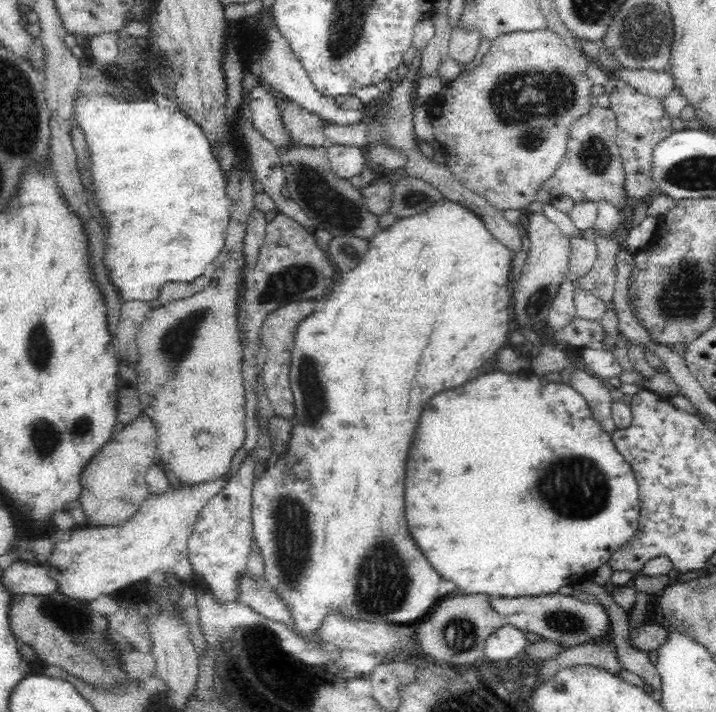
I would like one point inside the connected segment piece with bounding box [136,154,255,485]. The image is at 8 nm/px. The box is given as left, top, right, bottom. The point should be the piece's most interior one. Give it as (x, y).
(189, 374)

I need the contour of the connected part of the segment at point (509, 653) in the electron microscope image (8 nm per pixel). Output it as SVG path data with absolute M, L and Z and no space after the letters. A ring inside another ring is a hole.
M506 624L498 628L486 642L486 658L490 660L510 660L516 658L520 652L526 651L529 645L526 632Z

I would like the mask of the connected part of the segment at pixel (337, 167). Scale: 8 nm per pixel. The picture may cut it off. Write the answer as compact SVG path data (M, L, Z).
M327 144L332 172L342 180L358 176L367 166L364 156L358 147L336 146Z

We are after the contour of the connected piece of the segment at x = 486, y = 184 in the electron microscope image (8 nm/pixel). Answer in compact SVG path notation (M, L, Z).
M546 27L542 30L533 30L532 32L515 32L510 34L502 34L497 40L491 44L490 51L482 58L482 64L473 71L462 72L461 76L456 77L454 80L446 84L446 88L442 91L442 102L436 102L436 110L438 106L442 108L442 112L438 114L436 122L431 122L433 126L433 133L437 145L442 148L446 156L445 166L457 178L457 180L472 193L482 196L492 206L499 208L502 211L512 208L514 210L528 209L531 202L536 200L536 193L541 189L543 182L550 178L558 165L562 162L564 153L566 152L567 140L571 126L581 116L586 116L595 100L592 100L592 88L594 84L588 79L588 66L592 63L579 48L572 50L568 44L564 43L562 37Z

